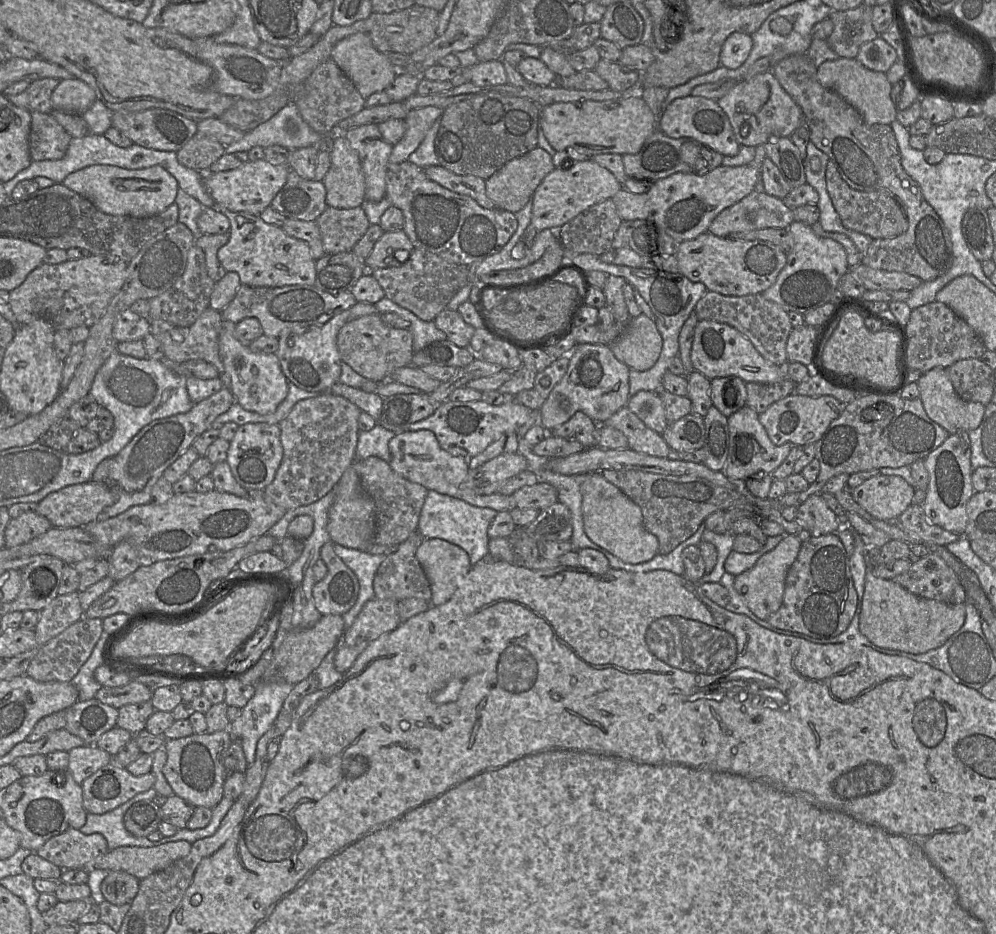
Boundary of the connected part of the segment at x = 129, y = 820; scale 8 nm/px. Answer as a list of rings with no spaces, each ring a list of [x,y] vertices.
[[[152,800],[135,802],[124,815],[124,825],[136,837],[147,837],[158,830],[162,821],[161,809]]]

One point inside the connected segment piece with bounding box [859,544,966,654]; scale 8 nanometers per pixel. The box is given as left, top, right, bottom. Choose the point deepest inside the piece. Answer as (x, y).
(891, 617)

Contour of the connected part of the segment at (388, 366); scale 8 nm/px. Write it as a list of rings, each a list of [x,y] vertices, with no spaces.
[[[380,313],[356,318],[346,323],[337,336],[337,347],[342,361],[347,363],[361,376],[375,382],[389,380],[389,375],[397,368],[411,365],[413,357],[413,335],[409,328],[394,328],[382,321]]]

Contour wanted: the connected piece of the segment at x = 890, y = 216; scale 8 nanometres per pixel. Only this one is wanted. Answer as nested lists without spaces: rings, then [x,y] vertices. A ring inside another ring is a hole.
[[[830,159],[826,168],[826,188],[832,204],[845,228],[870,236],[873,239],[894,238],[908,228],[908,220],[897,198],[886,189],[862,192],[852,189],[840,176]]]

